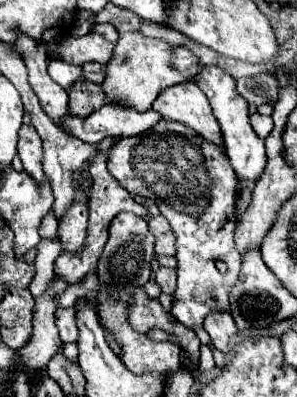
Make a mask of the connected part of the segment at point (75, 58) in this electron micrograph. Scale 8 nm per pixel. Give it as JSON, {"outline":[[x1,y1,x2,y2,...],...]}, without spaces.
{"outline":[[91,31,85,37,63,39,59,55,61,55,63,61,67,61,71,65,83,65,83,63,107,65,115,57,113,49,115,49,113,43,105,41,105,37]]}

